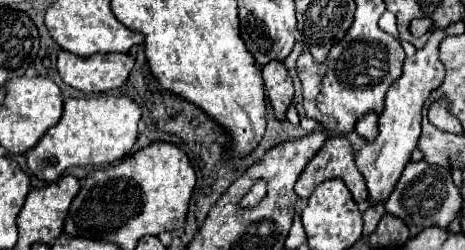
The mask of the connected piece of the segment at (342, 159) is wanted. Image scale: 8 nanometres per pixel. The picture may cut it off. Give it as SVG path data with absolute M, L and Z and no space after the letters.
M331 136L325 140L321 150L309 160L305 170L301 172L301 176L295 184L295 194L299 198L307 200L311 196L311 192L329 178L341 178L347 184L347 188L361 212L365 212L369 208L367 186L365 186L363 176L355 168L353 148L345 136Z

